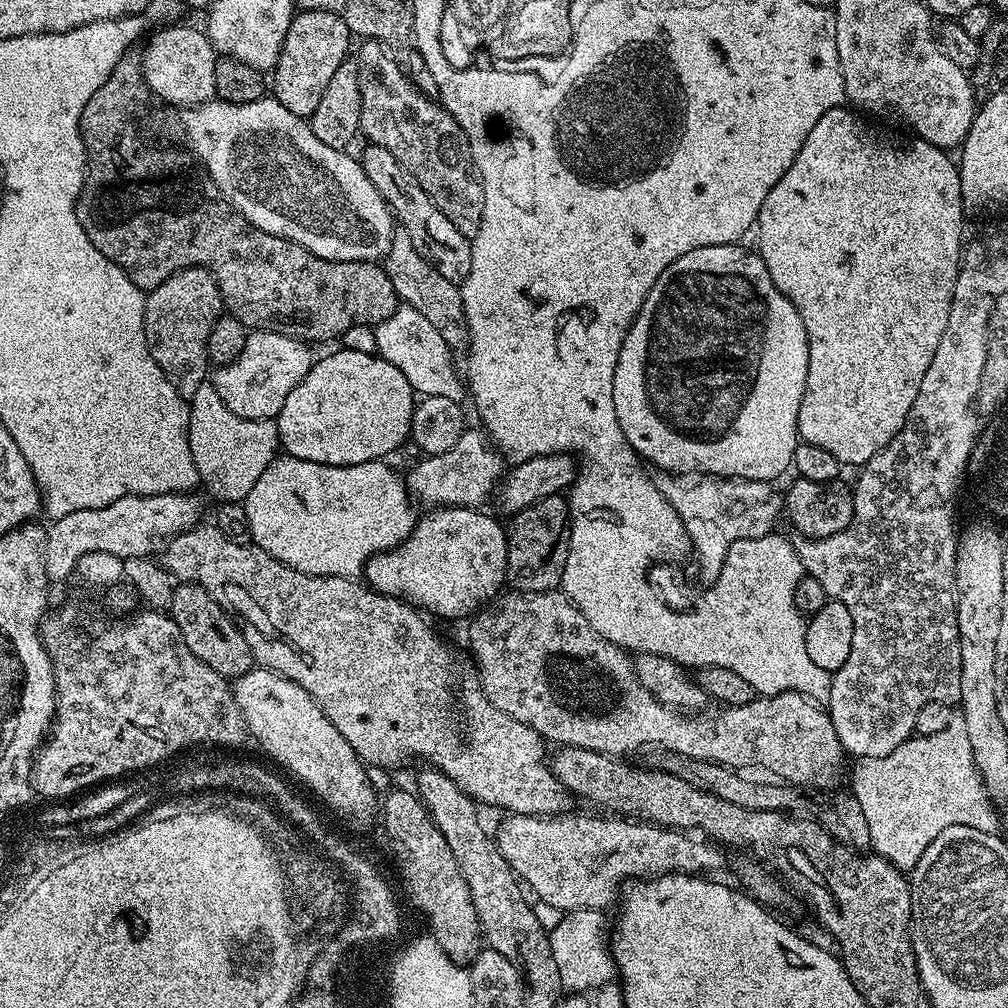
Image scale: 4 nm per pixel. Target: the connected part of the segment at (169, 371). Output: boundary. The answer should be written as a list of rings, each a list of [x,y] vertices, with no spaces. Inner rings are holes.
[[[207,267],[182,269],[145,295],[146,346],[179,396],[190,398],[209,379],[208,339],[224,311],[224,299],[220,296],[216,278]]]

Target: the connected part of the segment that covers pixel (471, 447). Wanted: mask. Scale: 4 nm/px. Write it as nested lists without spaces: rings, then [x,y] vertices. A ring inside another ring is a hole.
[[[469,427],[462,434],[462,438],[458,438],[458,442],[454,442],[454,446],[450,446],[450,450],[446,450],[446,454],[424,456],[409,470],[408,478],[406,474],[406,489],[409,497],[415,503],[417,500],[418,503],[425,504],[425,509],[428,510],[435,510],[437,508],[479,509],[481,506],[484,506],[484,503],[491,496],[493,499],[494,493],[497,491],[498,485],[505,475],[506,460],[498,451],[496,444],[490,439],[488,432],[481,430],[479,427],[476,428]]]

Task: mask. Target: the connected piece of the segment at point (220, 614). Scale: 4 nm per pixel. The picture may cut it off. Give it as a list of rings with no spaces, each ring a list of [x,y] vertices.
[[[177,583],[176,589],[173,590],[173,600],[167,611],[178,626],[178,630],[182,630],[182,638],[186,646],[190,646],[193,654],[202,662],[206,662],[210,670],[225,678],[245,676],[247,672],[252,671],[254,661],[246,638],[237,628],[236,621],[201,584]]]

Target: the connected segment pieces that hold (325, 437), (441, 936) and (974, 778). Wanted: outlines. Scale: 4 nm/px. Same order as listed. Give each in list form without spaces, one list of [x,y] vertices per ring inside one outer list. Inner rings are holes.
[[[345,348],[335,351],[321,360],[319,357],[306,378],[302,378],[302,382],[298,382],[298,386],[294,386],[282,402],[282,410],[274,417],[279,447],[294,458],[319,464],[361,464],[384,460],[403,440],[409,439],[414,407],[410,382],[406,382],[406,374],[402,374],[398,366],[390,366],[390,362],[383,360],[379,354],[371,351],[360,354],[358,350]]]
[[[396,788],[393,792],[388,792],[385,796],[382,796],[382,803],[379,805],[379,813],[386,815],[388,822],[388,831],[395,837],[396,849],[399,849],[400,864],[403,865],[404,880],[407,880],[406,887],[408,891],[412,892],[412,898],[415,900],[415,906],[420,905],[421,910],[428,912],[428,916],[431,916],[431,921],[427,927],[430,929],[431,939],[438,941],[442,946],[442,950],[446,950],[446,954],[456,964],[461,966],[471,965],[472,961],[476,959],[476,955],[482,950],[482,933],[480,930],[480,923],[476,917],[476,911],[474,910],[474,902],[470,898],[470,886],[466,886],[466,878],[462,878],[462,870],[458,870],[458,864],[454,862],[454,854],[450,850],[450,846],[446,846],[446,838],[442,838],[442,830],[438,830],[438,826],[430,818],[430,814],[424,809],[424,804],[420,800],[420,797],[416,795],[415,791],[408,790],[403,792],[402,789]]]
[[[954,718],[946,730],[929,736],[913,735],[904,740],[882,758],[859,757],[852,768],[852,788],[850,795],[862,806],[866,814],[866,826],[870,834],[870,848],[877,856],[890,863],[902,874],[911,873],[918,858],[950,826],[974,826],[974,830],[999,833],[1000,816],[996,813],[993,797],[980,776],[974,762],[974,750],[970,750],[970,734],[966,734],[963,719]]]

